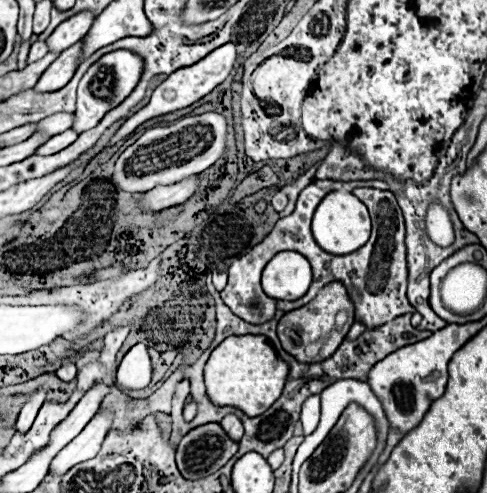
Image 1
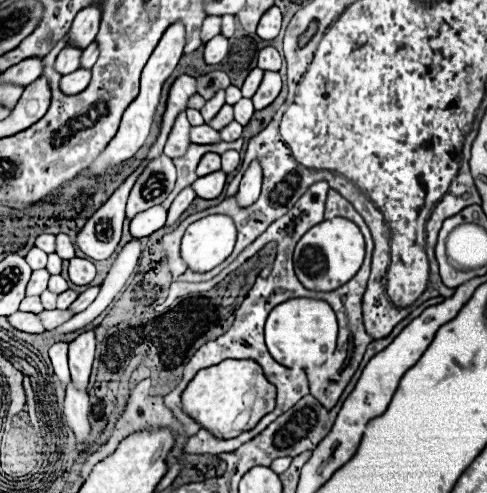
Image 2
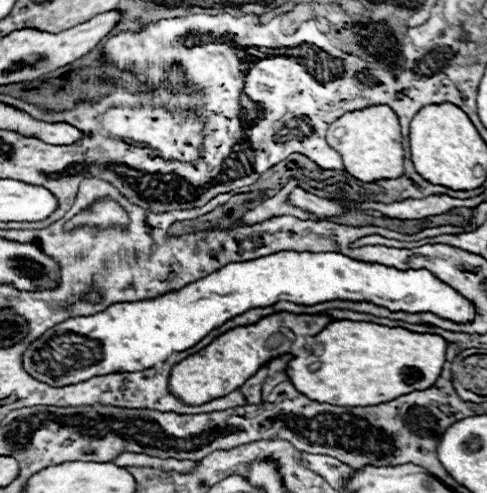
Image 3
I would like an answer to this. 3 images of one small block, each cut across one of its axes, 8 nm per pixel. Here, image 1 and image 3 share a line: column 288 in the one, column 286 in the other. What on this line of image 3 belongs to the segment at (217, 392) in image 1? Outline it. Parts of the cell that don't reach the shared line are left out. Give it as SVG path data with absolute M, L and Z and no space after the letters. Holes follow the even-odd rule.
M334 320L320 334L316 334L316 344L324 346L320 356L294 358L288 362L286 374L288 380L304 396L316 402L328 402L336 406L368 406L382 404L392 398L404 396L414 390L430 388L438 378L446 362L448 342L438 334L418 334L406 328L390 328L374 322L352 322L352 320Z

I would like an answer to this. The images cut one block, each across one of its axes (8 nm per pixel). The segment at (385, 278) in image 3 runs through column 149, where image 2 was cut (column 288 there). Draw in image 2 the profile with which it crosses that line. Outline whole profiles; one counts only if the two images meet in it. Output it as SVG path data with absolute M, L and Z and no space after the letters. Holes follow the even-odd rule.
M290 298L270 312L264 336L268 352L278 364L286 368L310 368L324 364L334 354L338 322L328 302L316 298Z

